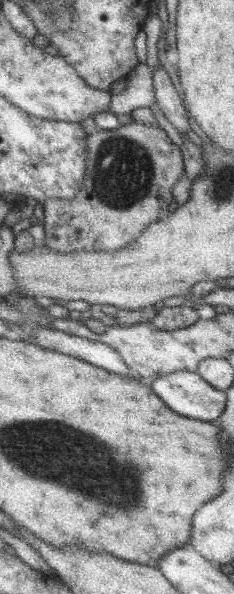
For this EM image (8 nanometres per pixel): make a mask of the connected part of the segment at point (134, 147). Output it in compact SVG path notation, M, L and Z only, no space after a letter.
M134 120L129 124L119 126L117 129L104 130L98 128L96 133L88 134L86 137L86 159L84 159L84 163L85 172L83 184L80 186L79 192L70 201L56 198L54 200L46 200L43 203L44 217L41 224L44 230L44 241L42 242L42 245L50 248L52 251L71 253L74 251L100 252L124 249L125 244L136 239L144 231L147 224L154 223L169 216L167 208L168 204L173 202L172 187L185 173L181 150L168 139L166 132L160 129L160 127L146 125L141 122L135 122Z

